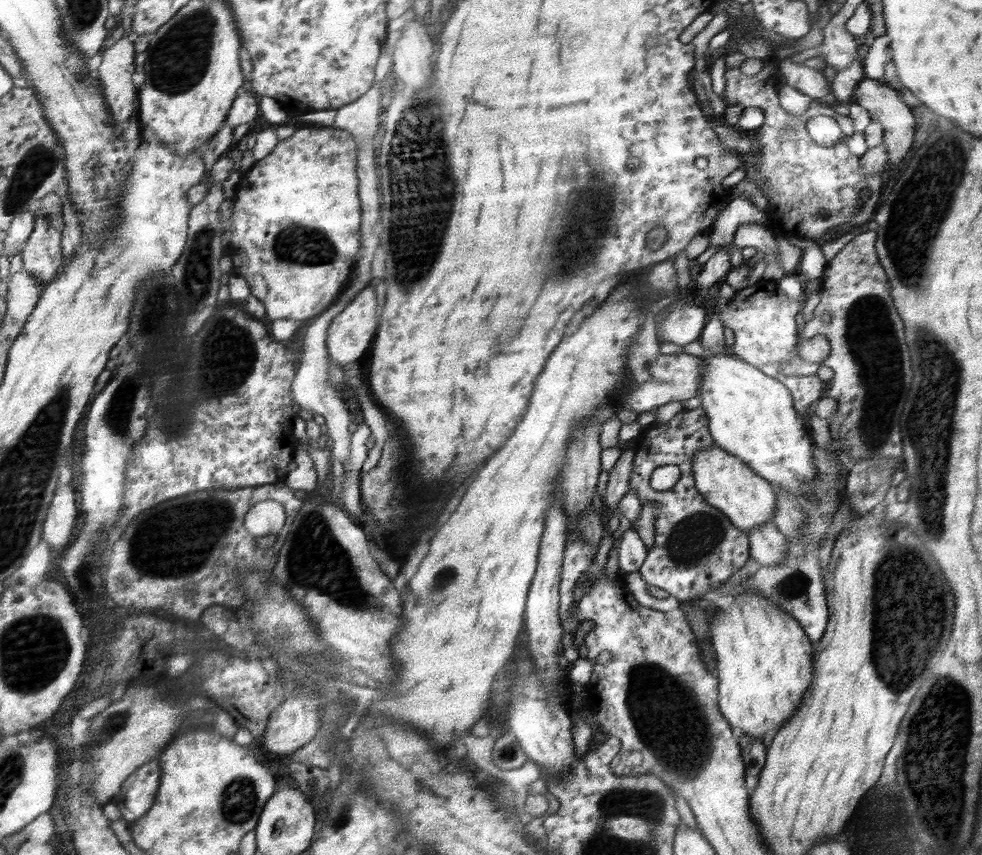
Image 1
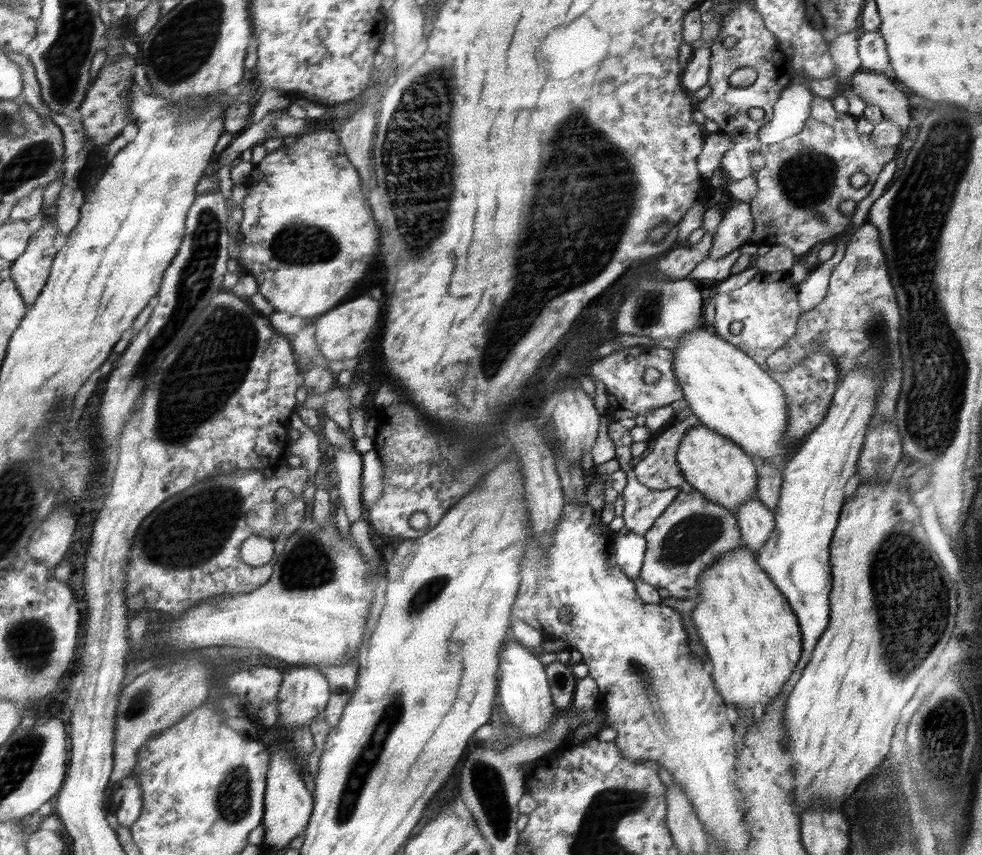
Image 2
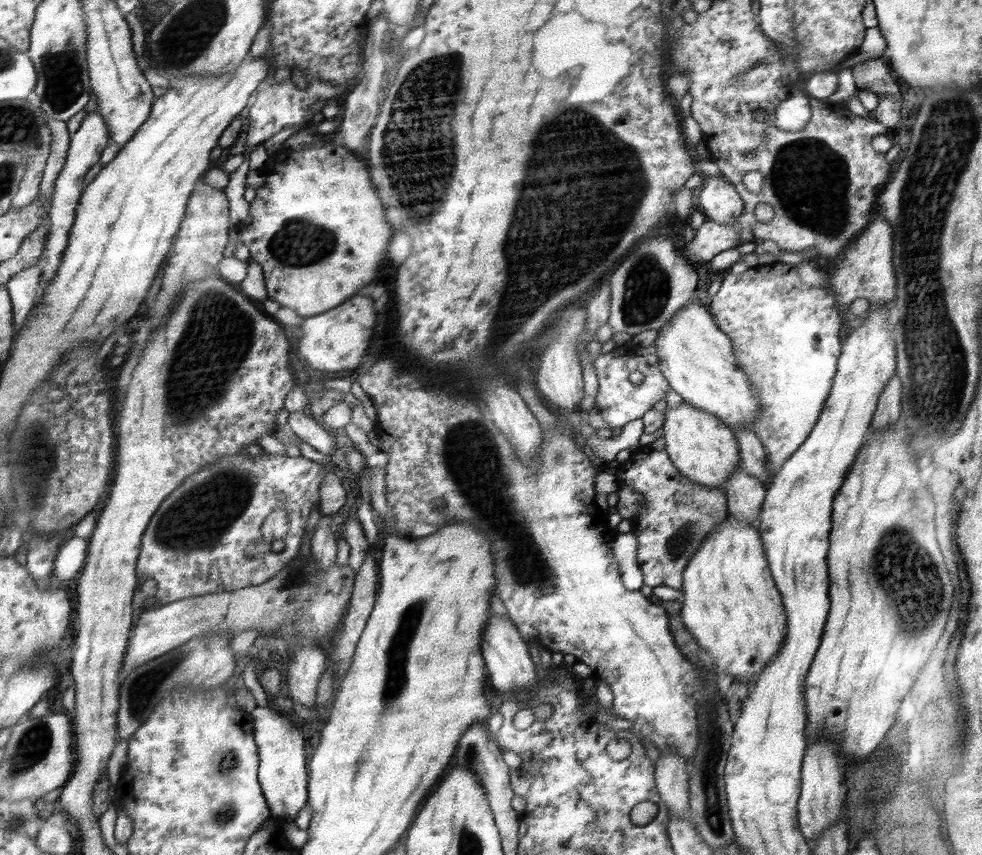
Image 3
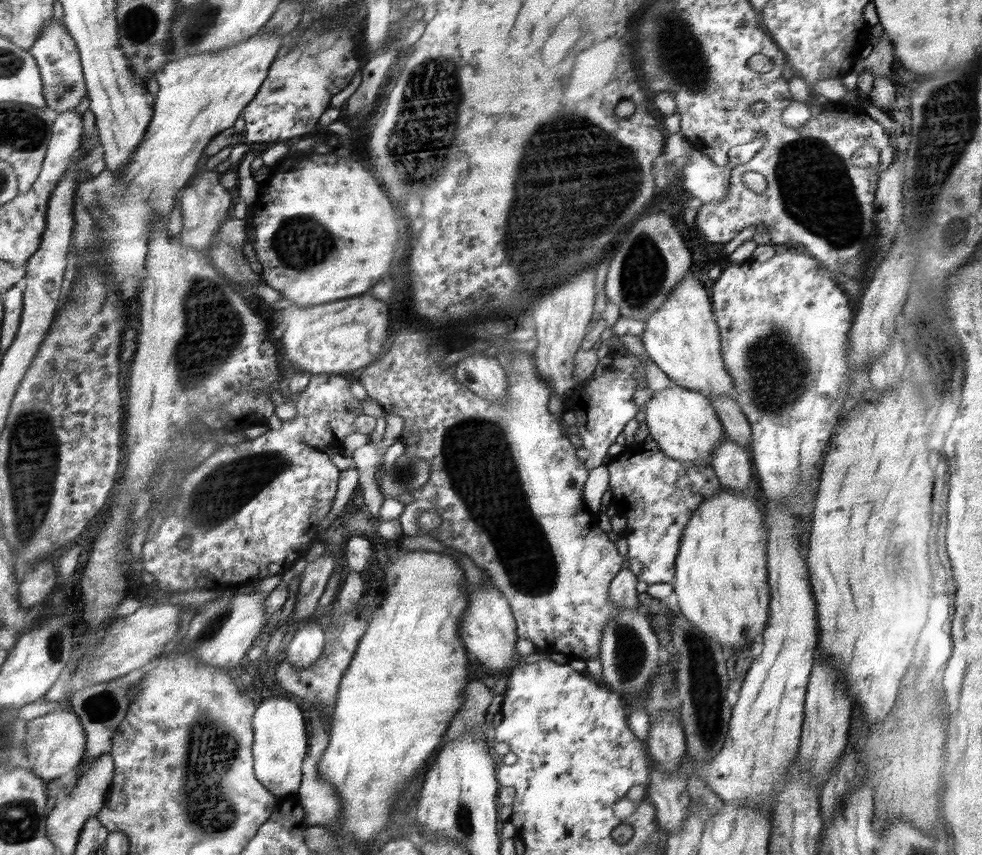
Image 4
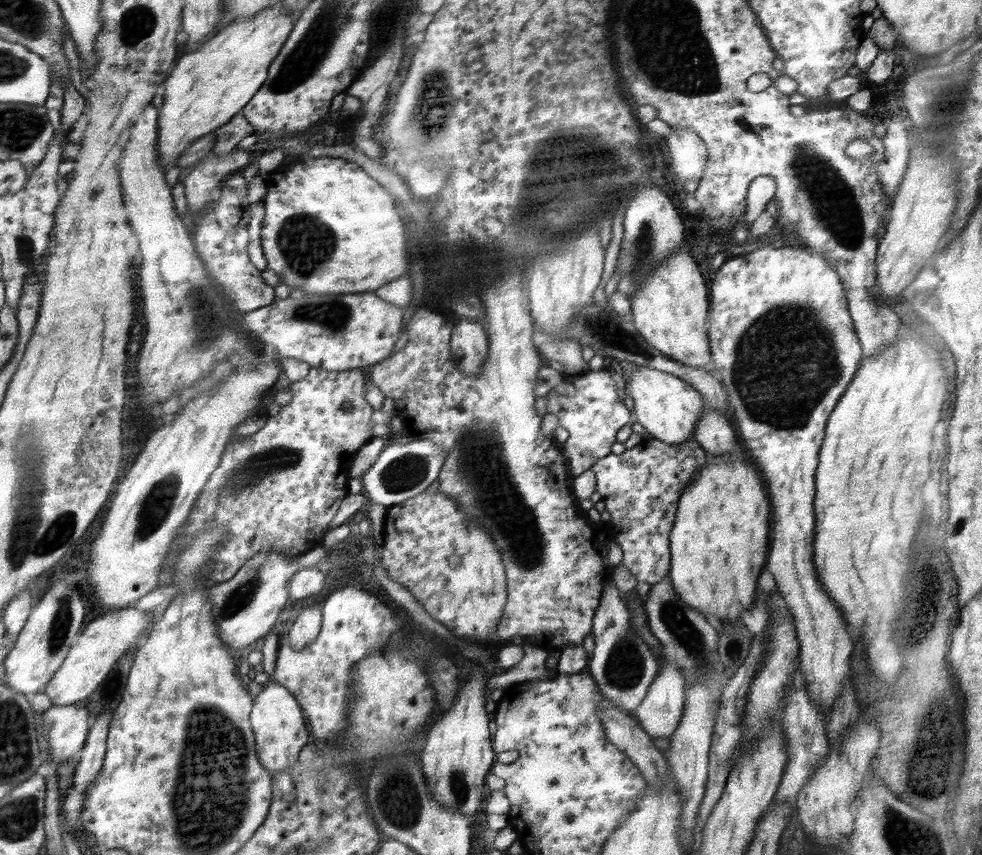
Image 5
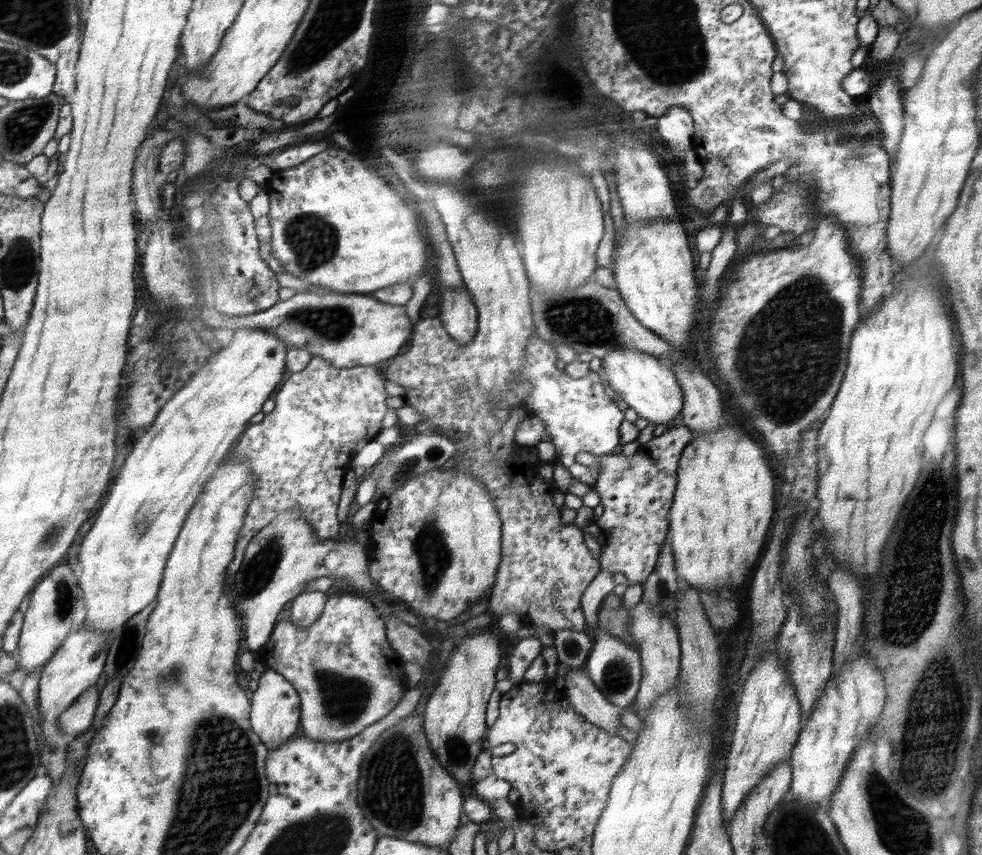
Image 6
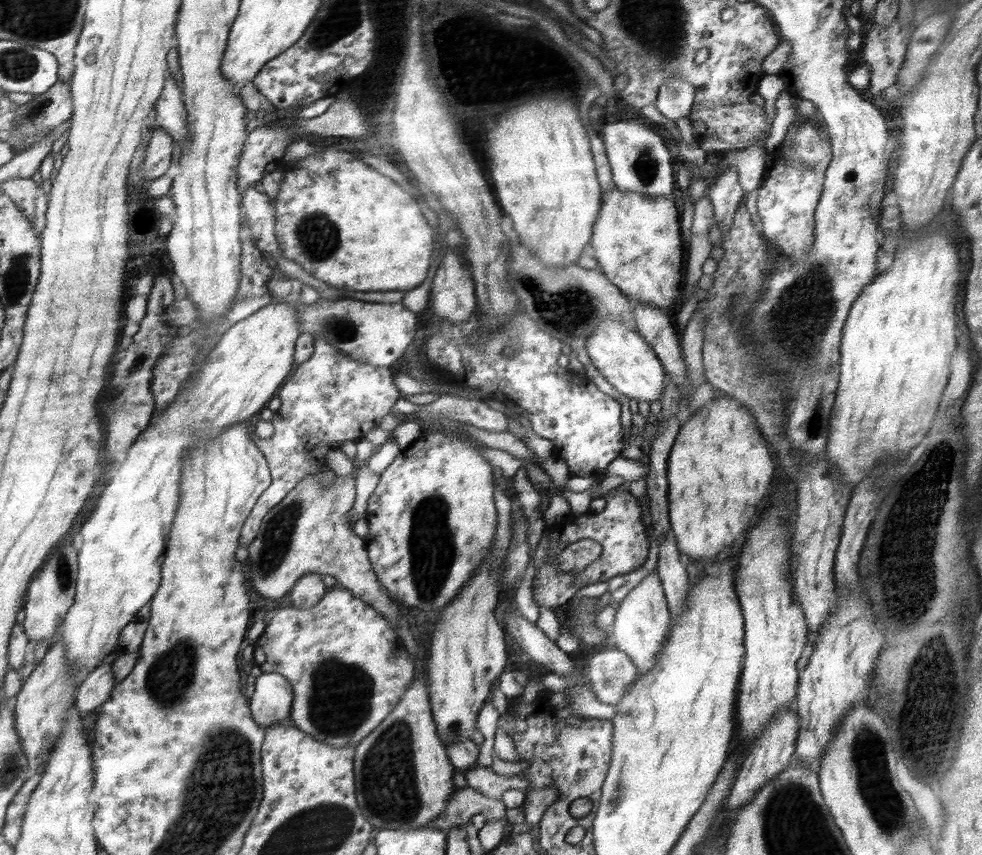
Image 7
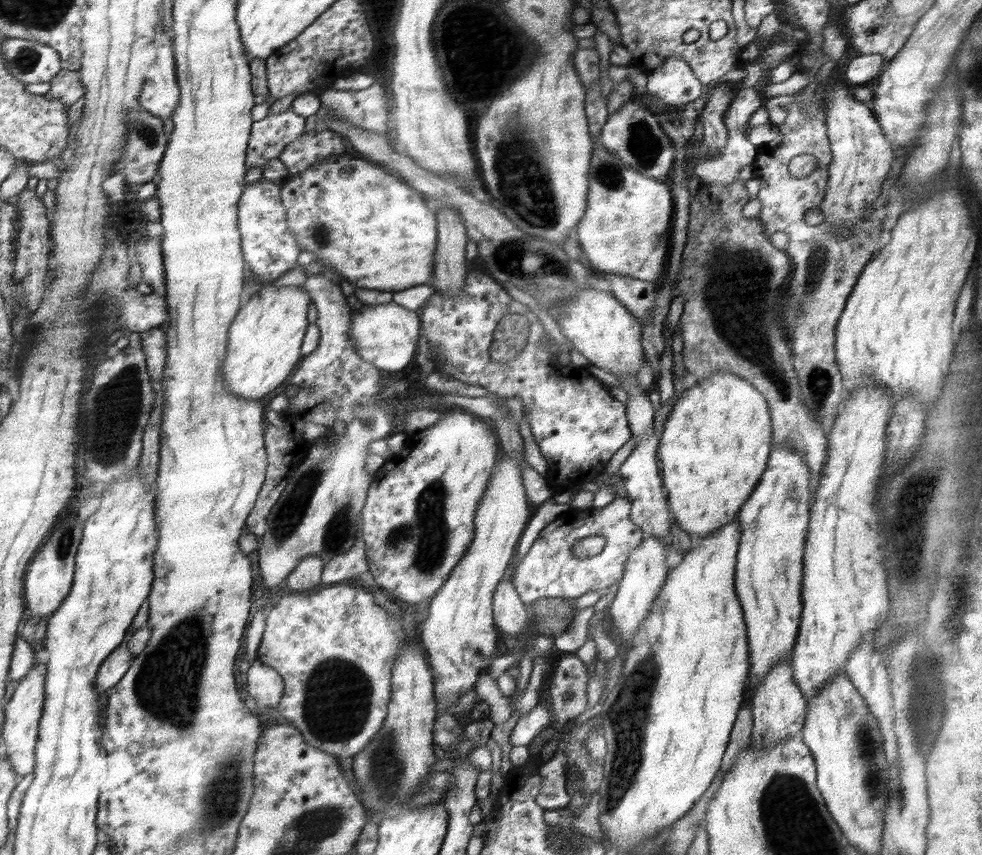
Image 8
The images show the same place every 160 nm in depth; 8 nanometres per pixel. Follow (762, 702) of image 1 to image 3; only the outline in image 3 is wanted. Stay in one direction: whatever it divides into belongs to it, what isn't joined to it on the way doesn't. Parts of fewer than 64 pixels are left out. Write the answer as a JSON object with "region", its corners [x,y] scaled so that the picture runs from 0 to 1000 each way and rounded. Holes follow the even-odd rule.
{"region":[[[741,601],[738,611],[716,632],[695,674],[696,709],[692,716],[698,733],[705,745],[709,746],[711,756],[726,770],[733,787],[742,788],[749,798],[762,795],[768,799],[781,780],[783,772],[793,764],[801,737],[801,720],[796,697],[782,664],[779,641],[771,614],[749,608]]]}

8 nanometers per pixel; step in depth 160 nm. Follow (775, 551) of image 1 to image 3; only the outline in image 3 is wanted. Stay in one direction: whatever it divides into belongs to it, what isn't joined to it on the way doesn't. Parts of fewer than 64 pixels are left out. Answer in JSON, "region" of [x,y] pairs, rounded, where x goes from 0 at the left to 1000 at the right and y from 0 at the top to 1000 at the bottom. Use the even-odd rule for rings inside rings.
{"region":[[[755,546],[742,557],[737,568],[740,580],[740,599],[749,608],[763,611],[764,614],[771,614],[772,601],[779,586],[780,571],[769,557],[764,557]]]}

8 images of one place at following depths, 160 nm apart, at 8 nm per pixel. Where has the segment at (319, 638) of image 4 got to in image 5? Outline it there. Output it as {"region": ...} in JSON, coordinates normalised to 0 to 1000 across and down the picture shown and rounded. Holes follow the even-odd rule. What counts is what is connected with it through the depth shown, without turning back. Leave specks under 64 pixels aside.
{"region":[[[320,706],[316,711],[310,711],[301,723],[297,736],[293,739],[292,751],[297,759],[305,761],[316,757],[327,739],[329,727],[329,713],[326,706]]]}

